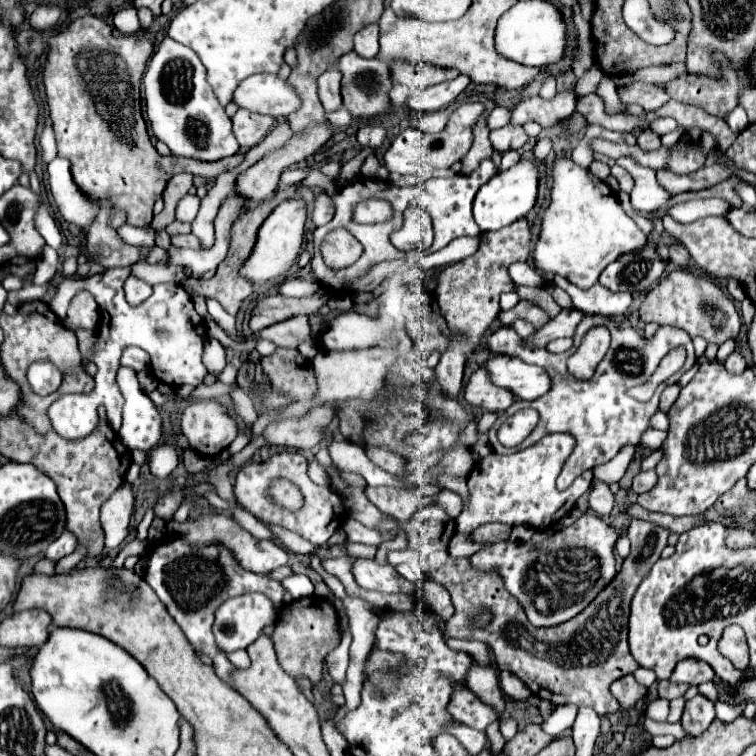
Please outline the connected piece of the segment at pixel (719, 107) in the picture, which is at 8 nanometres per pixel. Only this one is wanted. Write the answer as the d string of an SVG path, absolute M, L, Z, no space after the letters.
M718 55L716 59L720 59L724 69L724 77L720 81L702 75L684 75L666 85L668 95L680 103L696 105L714 117L726 117L738 105L740 83L728 61Z

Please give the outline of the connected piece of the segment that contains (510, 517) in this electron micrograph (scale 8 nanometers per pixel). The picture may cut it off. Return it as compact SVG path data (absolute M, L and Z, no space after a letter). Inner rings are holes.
M550 433L542 437L538 443L512 453L512 455L498 455L490 453L480 459L470 477L470 505L466 505L456 519L456 531L470 533L482 523L500 521L506 525L526 525L534 529L546 529L556 525L566 513L574 509L576 499L590 487L594 473L592 469L584 471L566 491L558 491L554 481L566 463L566 457L574 451L574 437L570 433Z

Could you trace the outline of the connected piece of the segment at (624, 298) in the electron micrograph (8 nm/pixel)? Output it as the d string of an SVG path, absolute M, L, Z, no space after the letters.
M552 277L552 283L564 289L576 309L584 313L602 313L602 315L624 315L632 303L630 293L612 293L600 283L590 289L578 289L578 285L566 281L564 277Z

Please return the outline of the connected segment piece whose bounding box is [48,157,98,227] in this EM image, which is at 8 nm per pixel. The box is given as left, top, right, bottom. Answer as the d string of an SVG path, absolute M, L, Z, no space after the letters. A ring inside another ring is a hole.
M56 157L48 163L48 175L50 191L62 217L78 227L88 227L94 221L94 215L98 213L98 205L82 197L82 193L78 191L70 175L70 161Z

